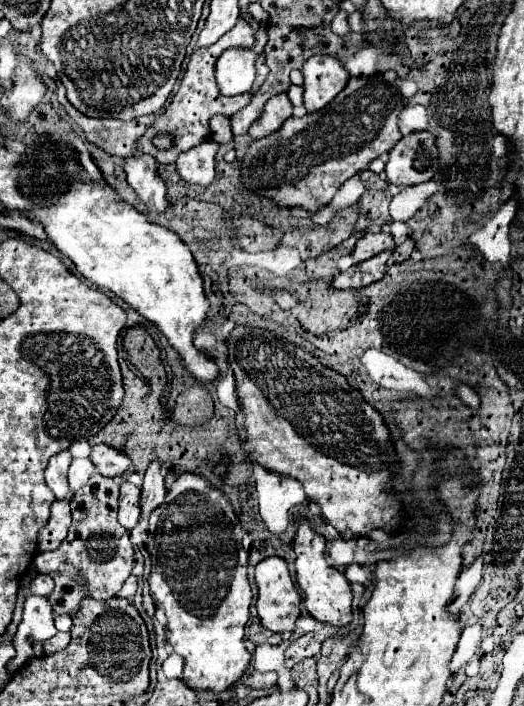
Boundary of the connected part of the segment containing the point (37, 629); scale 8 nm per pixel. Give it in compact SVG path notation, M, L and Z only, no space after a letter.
M29 595L23 605L23 619L13 637L13 645L17 649L15 659L9 661L9 671L21 669L29 659L33 659L33 643L47 641L57 633L53 623L53 611L45 597Z

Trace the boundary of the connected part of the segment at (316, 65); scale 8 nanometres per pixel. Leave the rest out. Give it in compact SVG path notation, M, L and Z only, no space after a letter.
M317 55L311 57L303 69L303 103L307 113L323 109L349 81L349 73L337 57Z

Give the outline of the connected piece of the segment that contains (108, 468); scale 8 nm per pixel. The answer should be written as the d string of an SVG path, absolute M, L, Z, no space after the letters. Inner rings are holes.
M95 445L91 449L91 461L103 477L123 475L131 467L129 459L125 459L121 451L113 451L113 447L105 447L105 445Z

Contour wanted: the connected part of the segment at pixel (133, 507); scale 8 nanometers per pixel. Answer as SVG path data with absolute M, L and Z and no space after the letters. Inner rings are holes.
M125 481L121 485L121 497L119 497L119 523L131 531L137 525L137 519L141 517L139 507L139 489Z

